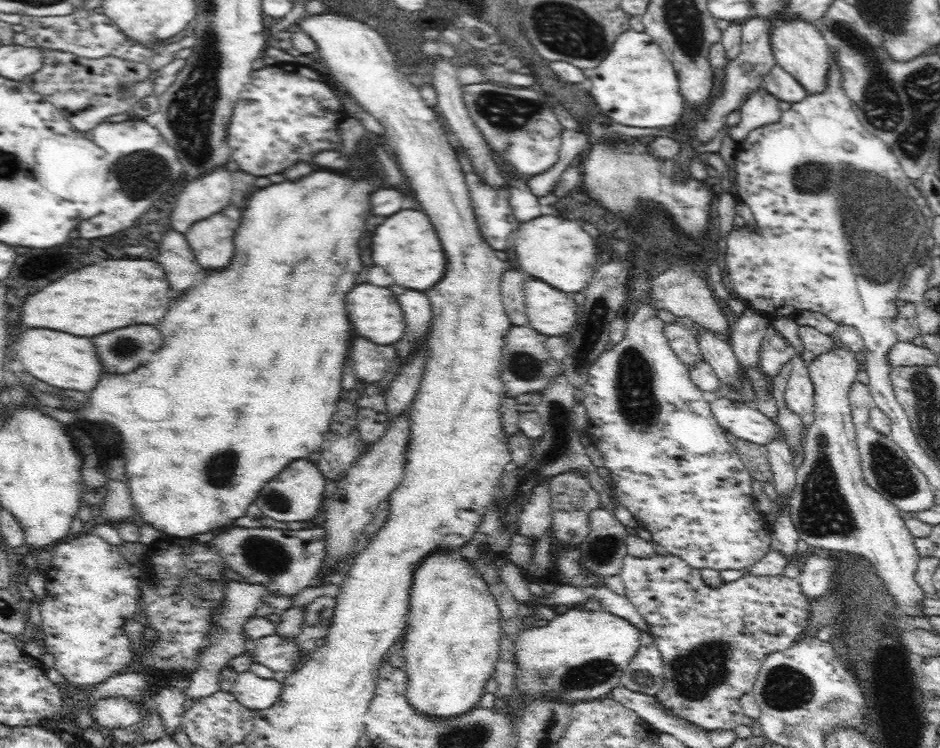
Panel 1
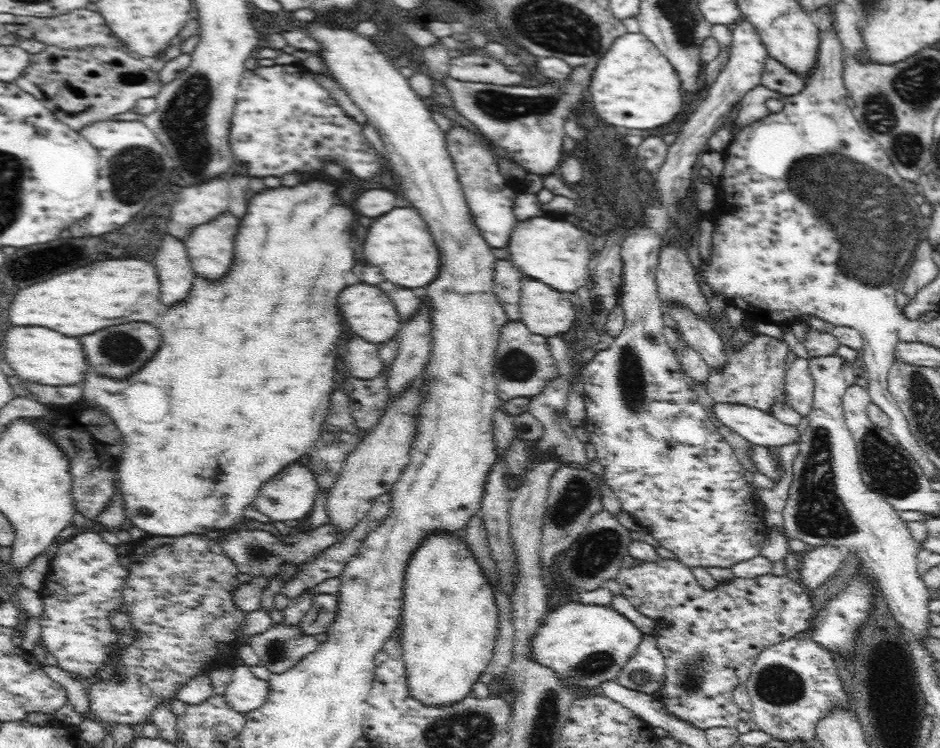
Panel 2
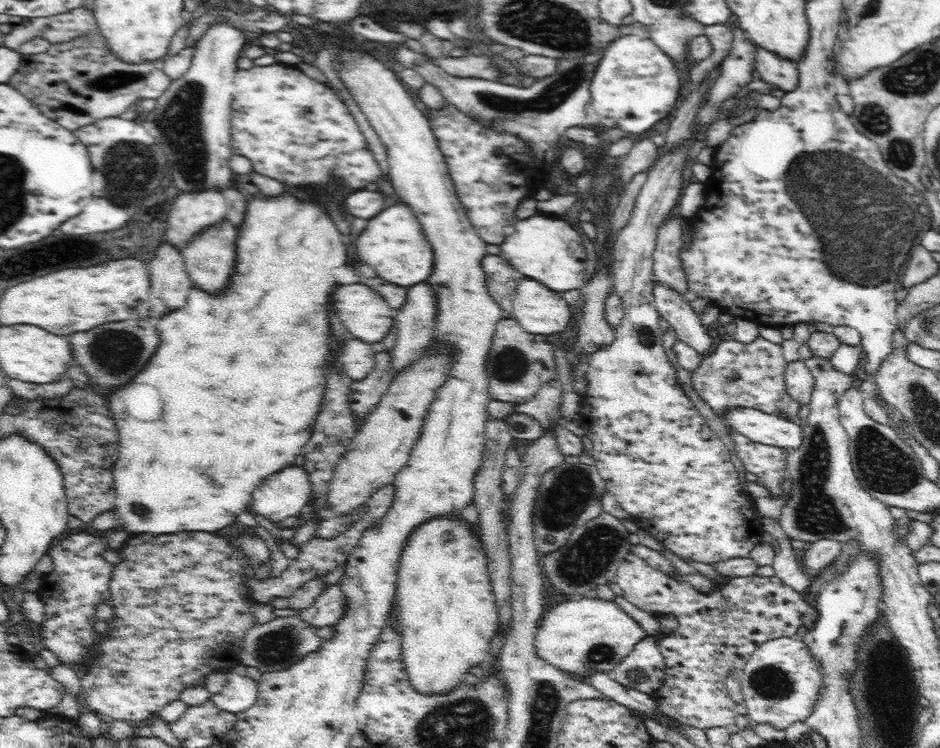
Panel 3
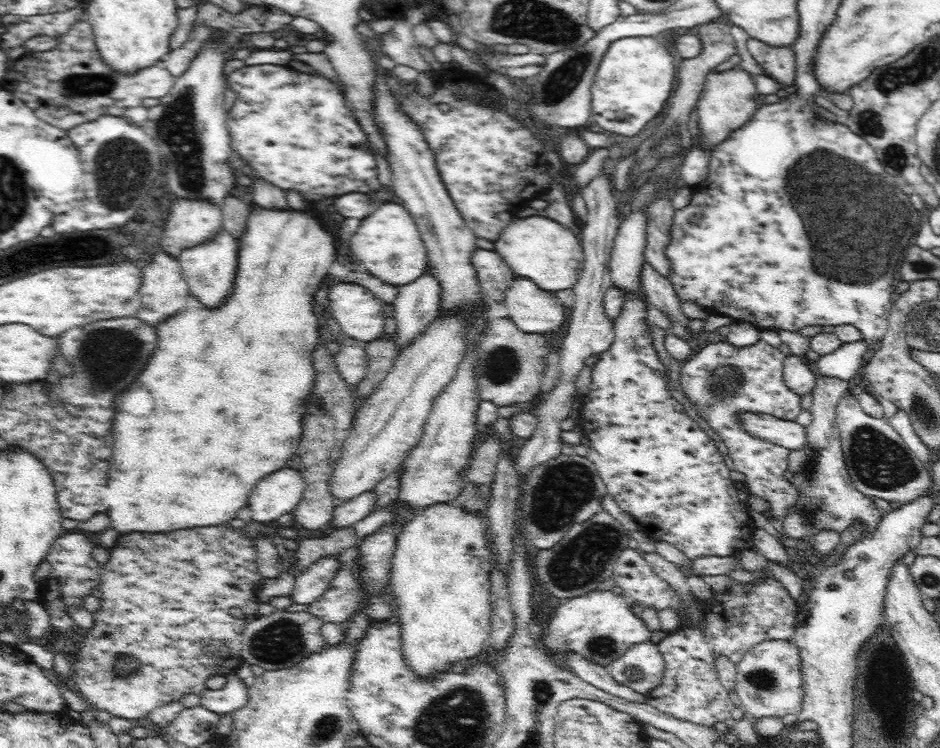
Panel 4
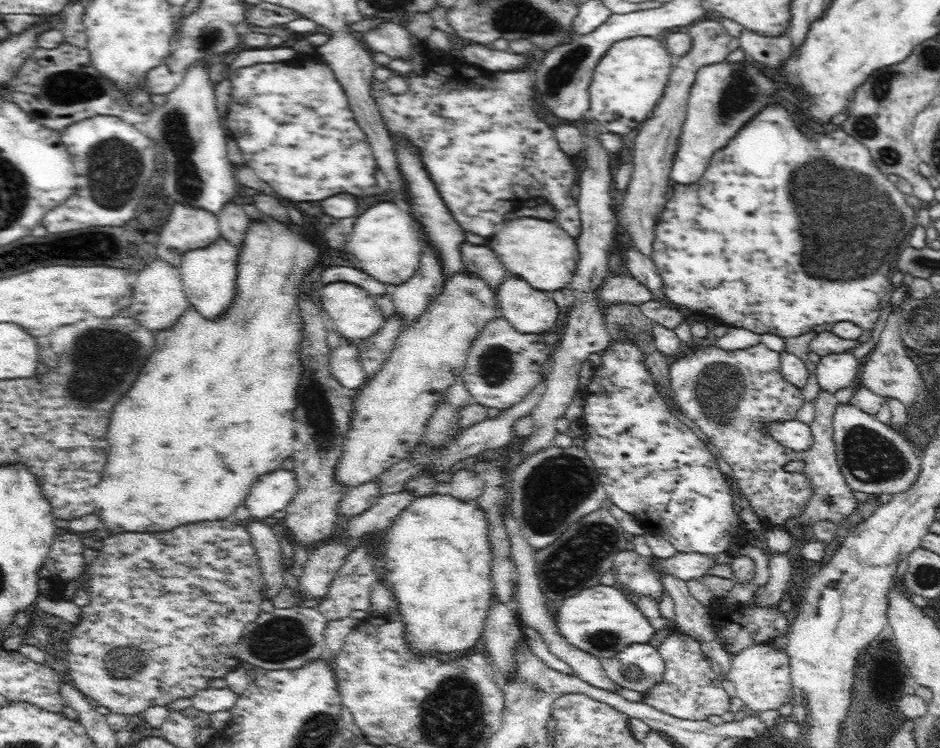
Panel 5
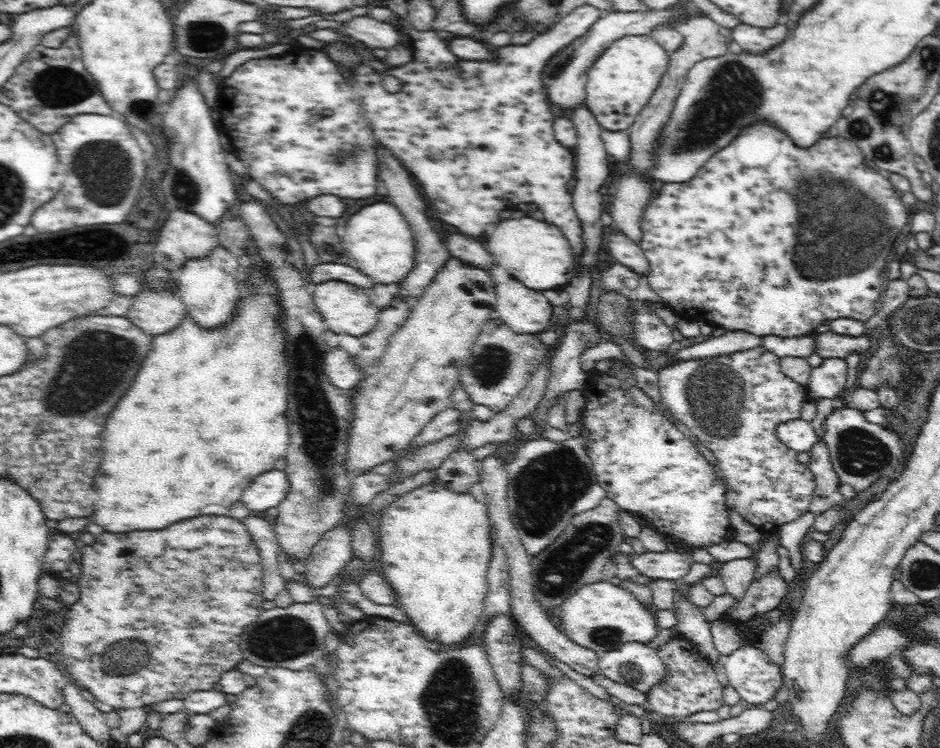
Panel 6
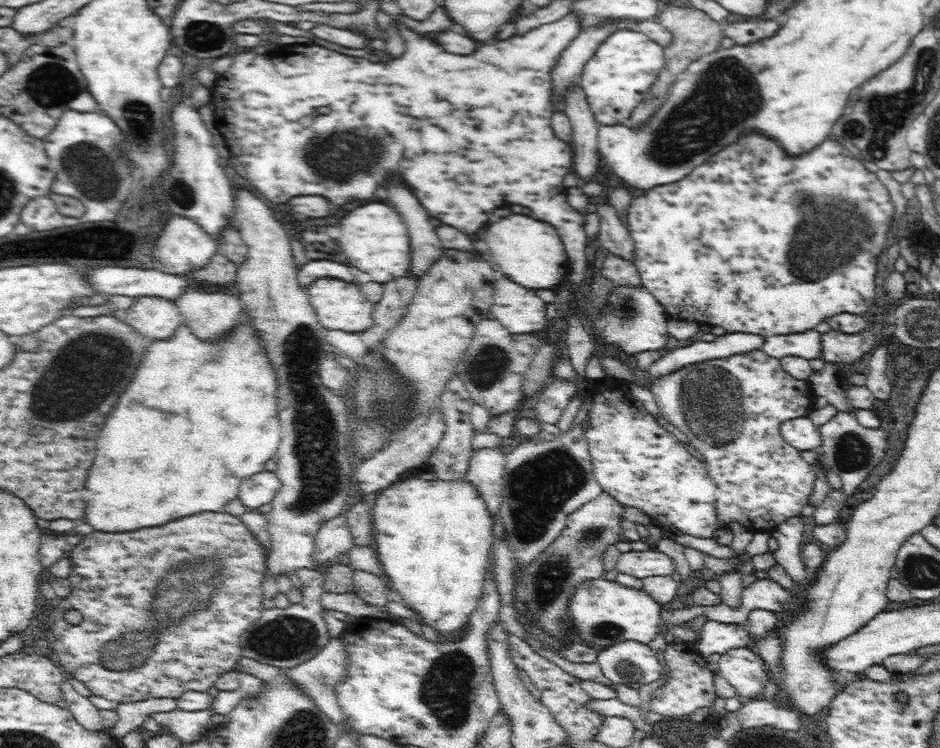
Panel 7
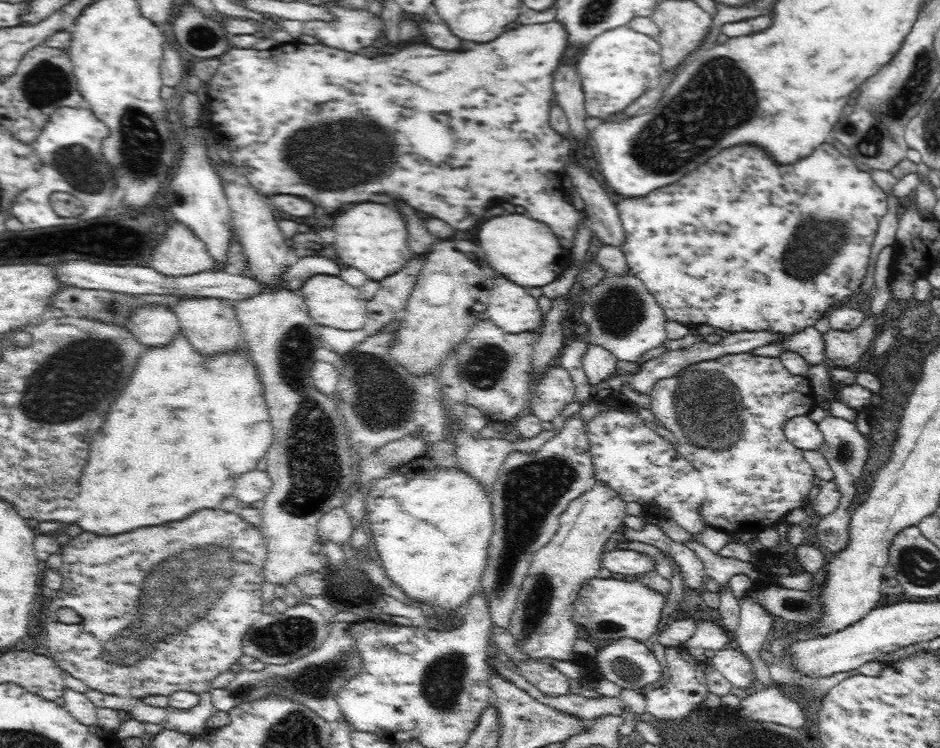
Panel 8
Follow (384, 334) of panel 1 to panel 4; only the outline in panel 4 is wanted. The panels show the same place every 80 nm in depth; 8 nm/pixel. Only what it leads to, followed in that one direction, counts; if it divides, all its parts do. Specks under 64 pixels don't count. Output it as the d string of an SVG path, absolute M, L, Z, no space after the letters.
M336 284L328 292L332 316L342 328L341 337L367 342L378 340L384 332L385 304L366 287L358 284Z

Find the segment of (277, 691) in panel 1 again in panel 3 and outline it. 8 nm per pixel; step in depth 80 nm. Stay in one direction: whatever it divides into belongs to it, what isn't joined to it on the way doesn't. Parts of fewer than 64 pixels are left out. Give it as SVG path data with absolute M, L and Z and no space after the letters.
M238 665L231 668L227 673L227 681L222 691L218 694L213 694L210 699L216 706L237 714L251 707L257 701L257 694L258 682L247 675L246 666Z

